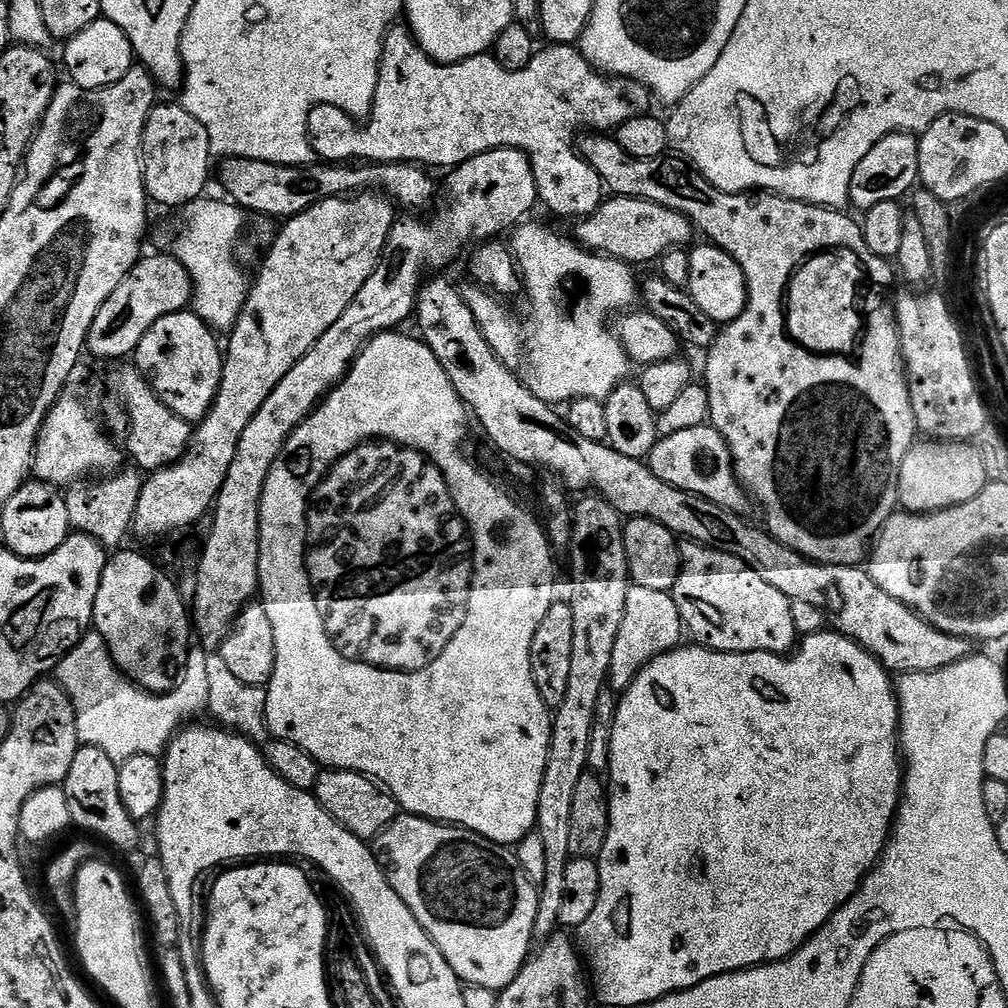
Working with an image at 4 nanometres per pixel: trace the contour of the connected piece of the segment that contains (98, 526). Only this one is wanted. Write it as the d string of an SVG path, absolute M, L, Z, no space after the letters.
M121 471L119 474L97 479L100 480L97 484L77 482L67 489L64 498L66 514L70 514L72 528L94 538L106 550L119 549L123 545L120 543L132 532L132 523L138 510L138 498L142 494L145 477L139 471L131 471Z

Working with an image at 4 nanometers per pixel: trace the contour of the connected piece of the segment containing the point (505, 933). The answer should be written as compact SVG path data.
M400 814L386 826L386 830L377 834L371 849L376 856L376 861L380 863L381 870L386 874L390 886L394 886L398 898L402 898L402 902L406 902L406 906L410 906L410 914L414 914L414 918L418 918L420 925L428 931L428 937L438 946L438 950L444 955L446 962L452 967L454 974L460 981L473 988L485 989L492 994L499 993L501 988L510 986L510 982L514 982L514 978L522 970L522 966L528 961L528 957L534 948L532 931L534 930L534 918L538 918L540 894L537 885L533 884L532 879L522 870L520 860L511 847L495 844L493 840L488 840L468 828L458 828L455 824L427 820L421 816Z

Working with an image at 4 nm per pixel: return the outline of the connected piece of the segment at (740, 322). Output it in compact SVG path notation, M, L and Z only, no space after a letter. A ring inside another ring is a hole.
M588 134L579 141L578 151L581 156L584 157L584 161L591 166L597 174L600 175L600 179L604 181L605 189L612 196L629 196L630 198L638 198L639 200L649 200L650 202L658 202L658 206L666 206L670 210L682 213L683 216L688 217L688 221L692 223L693 229L697 233L700 232L701 237L707 238L711 243L715 244L717 248L721 248L726 254L730 254L734 258L734 262L738 262L738 266L742 266L742 274L746 278L746 286L748 287L748 301L746 306L742 310L742 314L738 314L738 318L734 318L729 322L729 324L723 325L719 329L716 336L715 342L713 342L711 348L707 349L706 356L708 356L708 361L704 364L704 377L702 377L702 383L708 390L708 398L710 400L710 410L708 411L708 418L711 427L716 428L722 434L722 438L726 443L728 443L728 449L732 455L734 461L734 467L736 470L736 479L740 481L741 485L749 493L752 492L756 495L756 500L758 503L764 507L764 520L763 523L766 525L766 530L773 538L776 539L780 544L784 544L790 550L794 550L799 556L804 557L805 560L813 560L816 564L833 564L834 566L860 566L865 563L866 557L870 552L870 541L877 535L879 529L884 527L889 518L892 516L893 512L897 511L898 505L900 503L900 467L902 466L902 458L906 458L906 454L911 450L913 444L917 443L918 440L918 429L916 427L916 419L914 418L914 412L910 406L910 398L908 397L908 382L904 375L904 359L900 356L900 339L896 334L896 321L894 319L894 312L891 307L880 308L876 312L876 320L870 319L874 308L872 304L867 304L862 306L862 308L854 308L854 316L856 316L856 324L858 324L858 332L864 332L868 330L868 338L862 346L862 362L849 361L848 358L856 356L856 354L850 354L846 352L844 356L834 356L834 350L832 350L832 334L838 332L852 332L852 312L848 310L850 306L850 298L874 298L873 294L878 293L877 291L884 292L892 284L892 272L894 274L894 268L889 261L884 260L878 254L874 254L870 250L870 246L866 246L866 238L864 237L864 229L859 223L856 224L847 216L847 211L837 210L834 208L821 208L818 204L807 204L805 200L791 200L788 196L778 196L775 194L741 194L739 192L719 192L714 185L712 185L709 180L704 179L695 168L691 167L687 160L681 158L676 154L665 154L659 156L658 158L630 158L630 154L626 154L626 150L622 150L622 146L618 146L618 142L611 135L608 134ZM852 288L864 288L868 292L867 294L852 294Z

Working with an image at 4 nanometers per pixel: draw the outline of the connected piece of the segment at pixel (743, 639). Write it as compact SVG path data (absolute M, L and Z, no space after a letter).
M684 542L680 544L680 573L678 574L678 582L671 590L674 602L678 606L680 616L684 619L684 627L693 636L697 645L712 648L716 652L774 652L777 654L788 654L797 647L798 637L794 630L794 617L790 614L790 606L792 601L786 598L786 594L782 594L779 590L774 590L774 586L770 586L763 578L758 578L758 574L754 574L754 570L750 570L746 566L746 562L742 562L738 558L734 558L725 552L719 552L713 548L705 548L702 544L693 544Z

